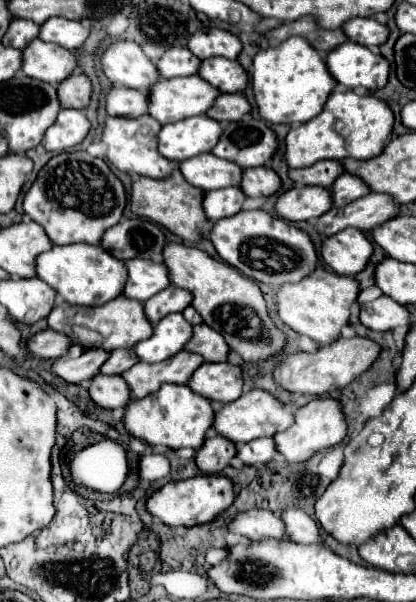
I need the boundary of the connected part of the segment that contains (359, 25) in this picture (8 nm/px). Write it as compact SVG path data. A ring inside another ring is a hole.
M353 18L343 24L343 32L349 40L363 46L381 46L389 36L389 28L375 18Z

